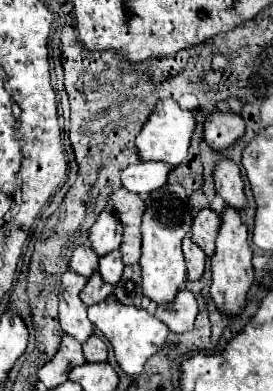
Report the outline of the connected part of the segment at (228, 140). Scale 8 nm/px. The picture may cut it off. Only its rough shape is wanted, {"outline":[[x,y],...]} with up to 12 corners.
{"outline":[[216,109],[204,123],[204,141],[226,151],[244,135],[240,115]]}

